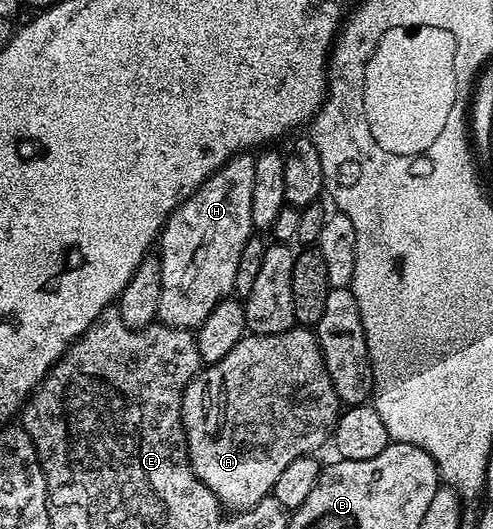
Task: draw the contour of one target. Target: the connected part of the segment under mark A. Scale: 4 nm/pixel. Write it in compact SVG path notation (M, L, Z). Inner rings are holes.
M296 325L285 333L273 333L272 335L248 333L243 336L241 341L237 341L237 345L233 345L233 349L229 349L229 353L225 353L225 357L221 357L221 361L206 364L199 374L191 378L190 385L185 389L183 394L183 428L187 434L187 452L191 468L206 487L213 489L213 493L228 512L248 511L250 507L257 505L274 492L277 481L281 478L281 473L285 473L285 469L289 465L293 465L293 461L297 461L302 455L314 456L315 450L326 439L328 442L332 438L335 423L339 420L340 414L341 404L333 389L333 381L329 381L329 373L325 369L325 361L319 348L319 338L315 336L314 330Z

